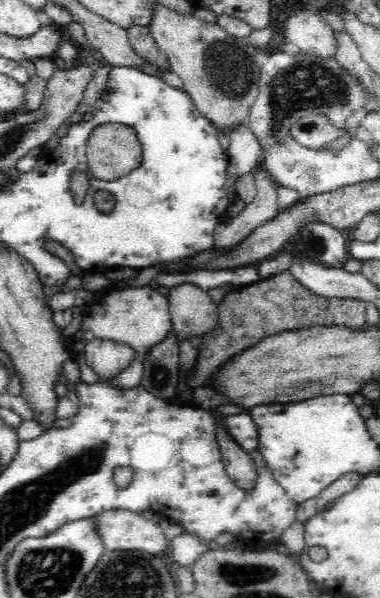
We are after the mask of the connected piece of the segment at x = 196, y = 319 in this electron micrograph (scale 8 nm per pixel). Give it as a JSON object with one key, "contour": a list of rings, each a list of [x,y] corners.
{"contour":[[[182,283],[171,288],[168,294],[172,328],[177,341],[210,334],[217,328],[220,317],[218,305],[212,302],[208,291],[195,286],[193,283]]]}

